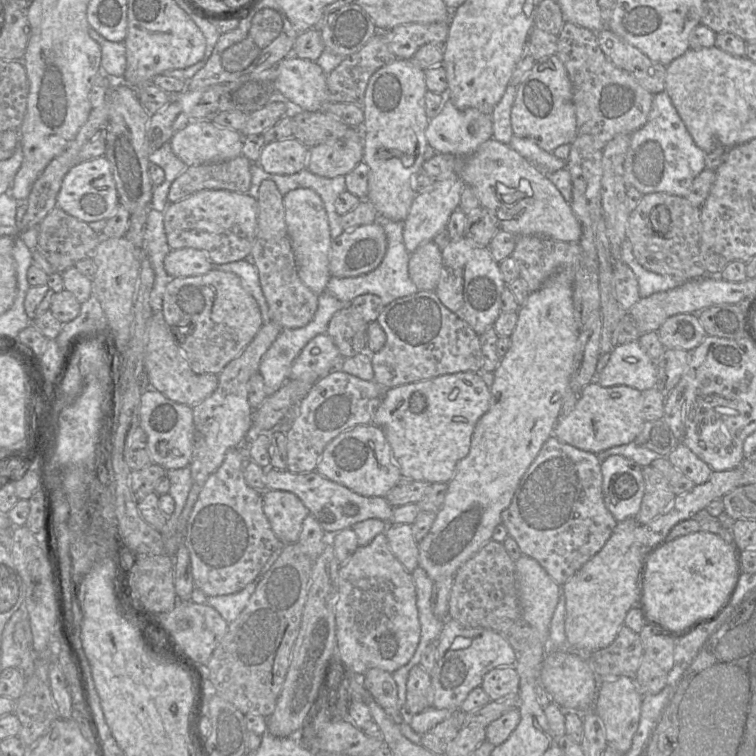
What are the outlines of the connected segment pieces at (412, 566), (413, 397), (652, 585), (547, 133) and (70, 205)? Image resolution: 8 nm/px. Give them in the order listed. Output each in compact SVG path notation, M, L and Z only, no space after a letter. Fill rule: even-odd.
M389 524L386 527L385 535L392 553L404 569L412 573L419 566L418 543L414 539L412 525Z
M477 372L444 374L387 389L371 423L382 429L402 478L448 483L455 474L457 463L469 453L474 428L479 418L489 410L491 396L490 388Z
M698 531L685 536L678 537L670 542L666 542L660 549L650 553L645 558L644 565L639 578L639 602L644 617L649 622L661 626L668 631L676 632L687 627L693 621L709 616L719 608L725 607L731 597L733 590L737 588L737 584L739 581L740 571L735 557L736 548L737 547L735 546L735 544L730 544L729 542L724 540L724 538L717 534L706 531Z
M556 54L536 61L518 85L511 109L511 126L514 135L533 140L547 152L553 152L563 144L572 144L576 139L577 121L572 83Z
M105 156L79 162L64 176L57 206L67 214L86 223L111 218L119 205L116 183L111 171L111 164Z

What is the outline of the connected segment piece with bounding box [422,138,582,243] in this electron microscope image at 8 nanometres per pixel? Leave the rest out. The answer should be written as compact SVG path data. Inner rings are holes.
M493 138L481 144L474 153L465 158L453 154L437 154L424 161L422 172L434 180L459 176L466 186L473 189L481 207L488 211L498 228L517 237L541 236L568 243L578 243L581 238L581 225L572 211L571 204L565 201L548 174L509 145ZM521 180L530 182L533 190L531 196L519 191Z

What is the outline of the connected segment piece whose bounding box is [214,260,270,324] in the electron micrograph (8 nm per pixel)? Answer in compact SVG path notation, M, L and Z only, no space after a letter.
M238 260L226 264L214 264L214 268L236 274L241 279L245 288L256 300L260 308L263 324L270 321L268 304L260 286L258 270L254 264L245 260Z

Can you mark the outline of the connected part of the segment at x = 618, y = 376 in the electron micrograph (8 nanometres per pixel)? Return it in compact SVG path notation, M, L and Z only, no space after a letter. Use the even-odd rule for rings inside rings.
M638 341L616 345L610 352L609 361L596 375L594 381L596 381L602 387L629 386L641 392L657 385L657 363L649 358Z

